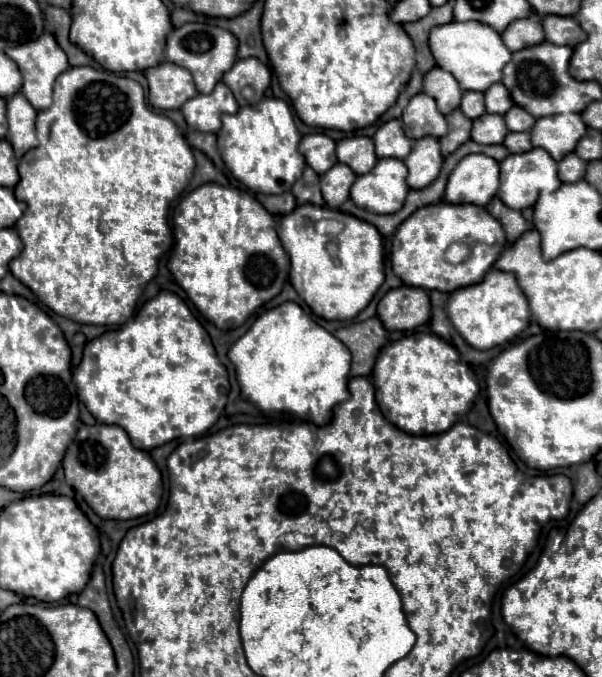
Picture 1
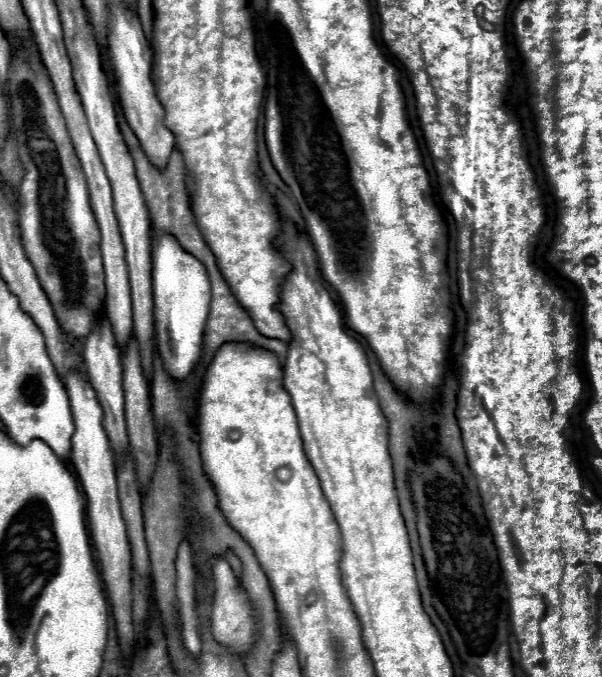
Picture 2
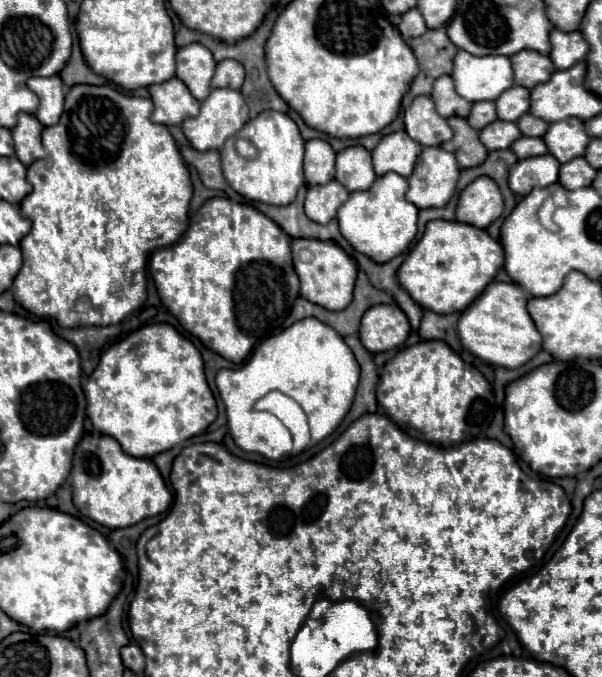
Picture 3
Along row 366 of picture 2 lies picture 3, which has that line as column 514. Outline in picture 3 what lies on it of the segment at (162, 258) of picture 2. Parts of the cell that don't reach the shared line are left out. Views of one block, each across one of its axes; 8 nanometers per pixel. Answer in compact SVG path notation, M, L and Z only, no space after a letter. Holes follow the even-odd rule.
M552 154L518 160L510 168L510 178L508 178L510 190L514 194L526 196L534 188L546 188L558 182L558 170L560 170L560 164Z

